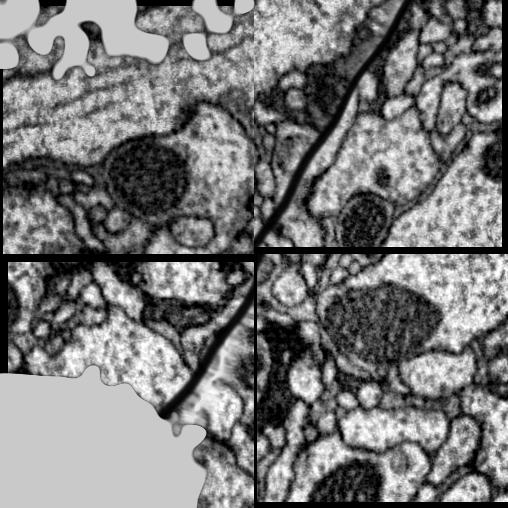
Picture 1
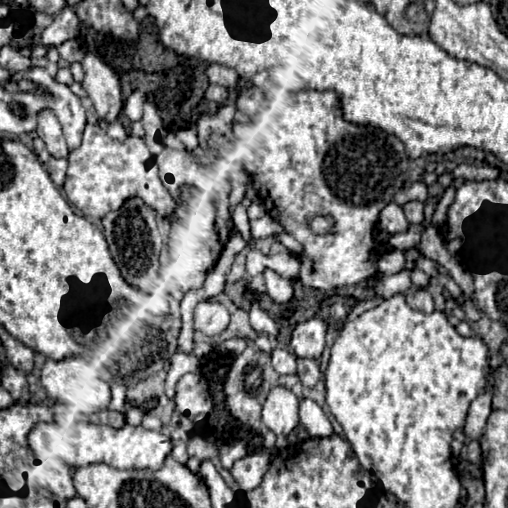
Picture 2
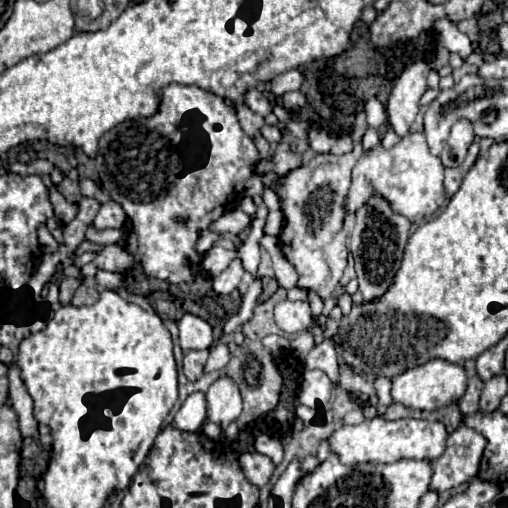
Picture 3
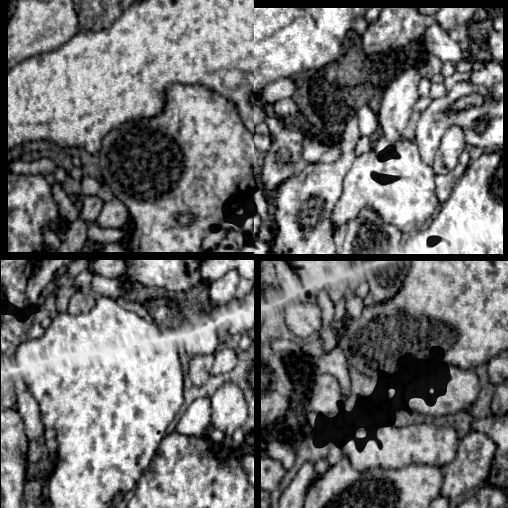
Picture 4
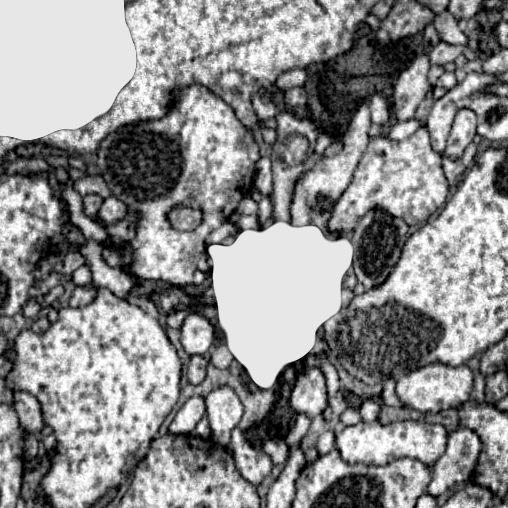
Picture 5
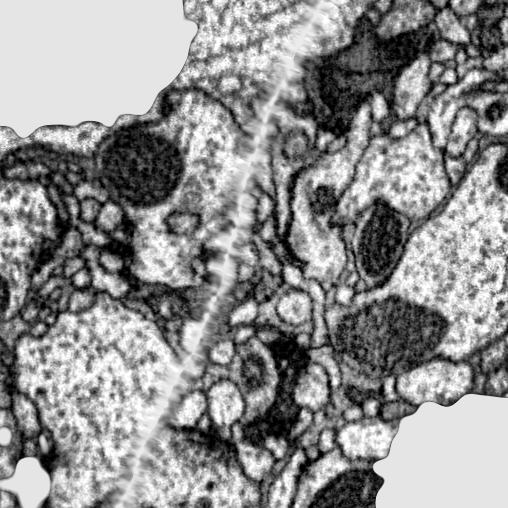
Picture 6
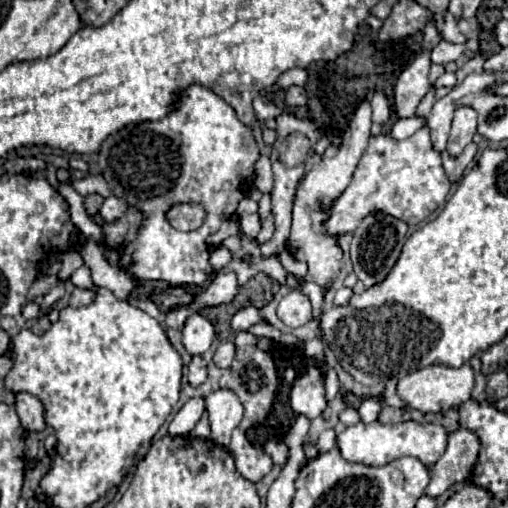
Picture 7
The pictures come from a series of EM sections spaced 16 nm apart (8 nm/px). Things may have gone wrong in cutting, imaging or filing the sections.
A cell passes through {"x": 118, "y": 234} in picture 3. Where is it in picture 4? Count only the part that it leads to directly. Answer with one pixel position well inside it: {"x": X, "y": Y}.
{"x": 102, "y": 236}

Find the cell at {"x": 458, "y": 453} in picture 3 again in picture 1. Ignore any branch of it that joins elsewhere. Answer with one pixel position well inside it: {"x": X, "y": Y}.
{"x": 456, "y": 453}

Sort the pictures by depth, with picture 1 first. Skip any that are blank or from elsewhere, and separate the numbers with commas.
1, 7, 5, 6, 2, 4, 3

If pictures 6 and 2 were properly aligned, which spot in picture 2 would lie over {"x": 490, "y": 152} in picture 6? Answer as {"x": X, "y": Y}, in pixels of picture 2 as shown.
{"x": 22, "y": 151}

